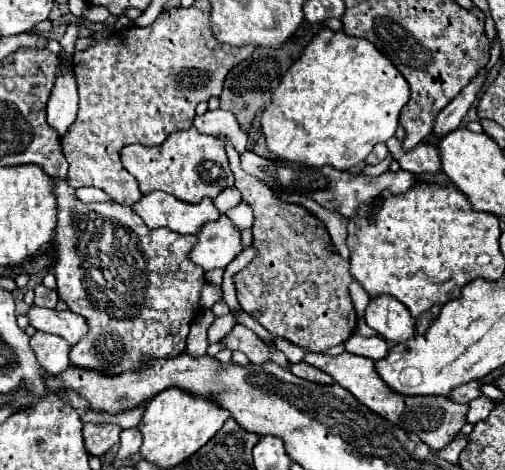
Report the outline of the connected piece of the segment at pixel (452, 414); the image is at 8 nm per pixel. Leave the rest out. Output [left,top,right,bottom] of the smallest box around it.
[305,351,469,451]

